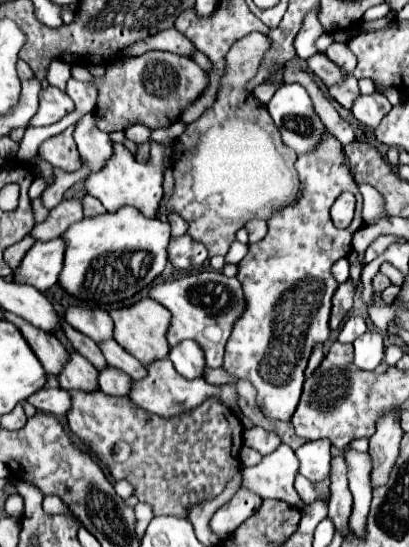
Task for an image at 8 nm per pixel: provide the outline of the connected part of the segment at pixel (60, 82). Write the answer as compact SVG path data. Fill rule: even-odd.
M53 61L51 67L49 67L49 73L47 73L49 85L55 85L61 91L65 91L65 83L71 79L71 71L69 69L71 69L71 65L61 63L61 61Z

